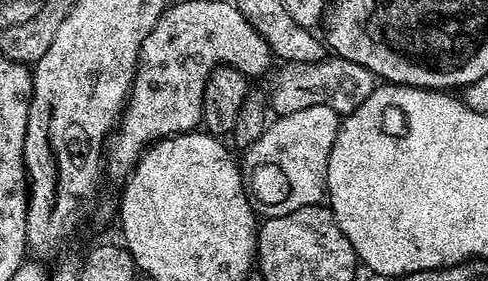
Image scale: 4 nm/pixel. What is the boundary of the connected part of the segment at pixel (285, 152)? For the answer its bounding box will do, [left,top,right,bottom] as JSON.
[240,106,340,219]

